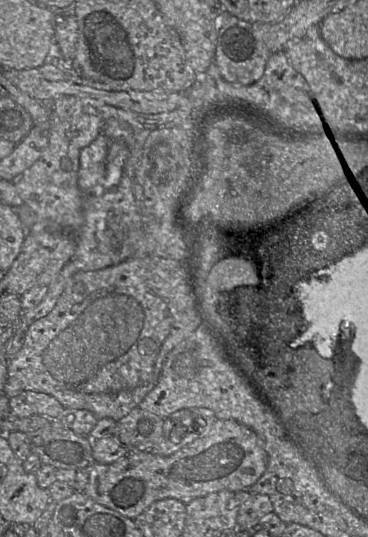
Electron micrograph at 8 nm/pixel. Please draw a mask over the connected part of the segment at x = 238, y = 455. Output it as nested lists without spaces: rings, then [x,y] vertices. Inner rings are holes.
[[[217,418],[202,435],[170,456],[160,456],[150,451],[128,450],[124,457],[109,465],[94,461],[86,468],[89,482],[84,493],[99,504],[135,519],[158,500],[173,498],[187,504],[213,492],[229,490],[237,493],[249,490],[266,468],[267,453],[255,432],[235,420]]]

